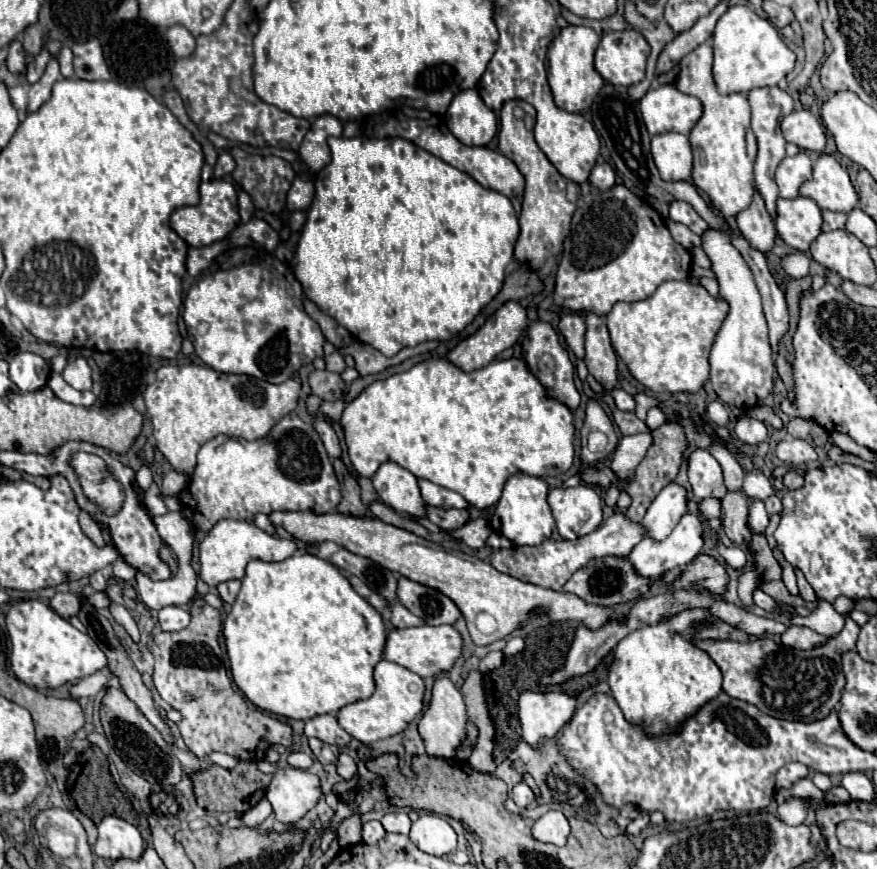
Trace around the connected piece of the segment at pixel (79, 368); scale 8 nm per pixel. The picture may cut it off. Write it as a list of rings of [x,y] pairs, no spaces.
[[[72,358],[66,368],[62,370],[62,378],[74,386],[76,390],[90,390],[92,378],[90,378],[90,366],[84,358]]]

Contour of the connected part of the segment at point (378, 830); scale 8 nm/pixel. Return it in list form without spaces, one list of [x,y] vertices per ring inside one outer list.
[[[376,820],[364,822],[364,826],[362,826],[362,838],[364,838],[364,842],[366,842],[366,844],[380,842],[380,840],[384,838],[384,834],[386,834],[384,826],[382,826],[380,822],[376,822]]]

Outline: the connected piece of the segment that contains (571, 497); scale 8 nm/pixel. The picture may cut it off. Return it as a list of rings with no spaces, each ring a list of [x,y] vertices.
[[[580,484],[576,488],[566,488],[566,490],[554,488],[548,494],[548,504],[552,508],[552,514],[554,514],[554,520],[556,520],[556,528],[558,528],[560,536],[564,540],[574,542],[574,540],[594,532],[602,524],[602,500],[596,494],[596,490],[590,488],[590,486]]]

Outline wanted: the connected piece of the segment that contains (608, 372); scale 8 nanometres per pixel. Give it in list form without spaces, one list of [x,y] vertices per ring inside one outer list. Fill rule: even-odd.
[[[588,312],[586,316],[586,356],[584,362],[588,366],[588,372],[604,384],[606,390],[610,390],[616,384],[616,354],[610,344],[608,328],[602,320],[602,316]]]

